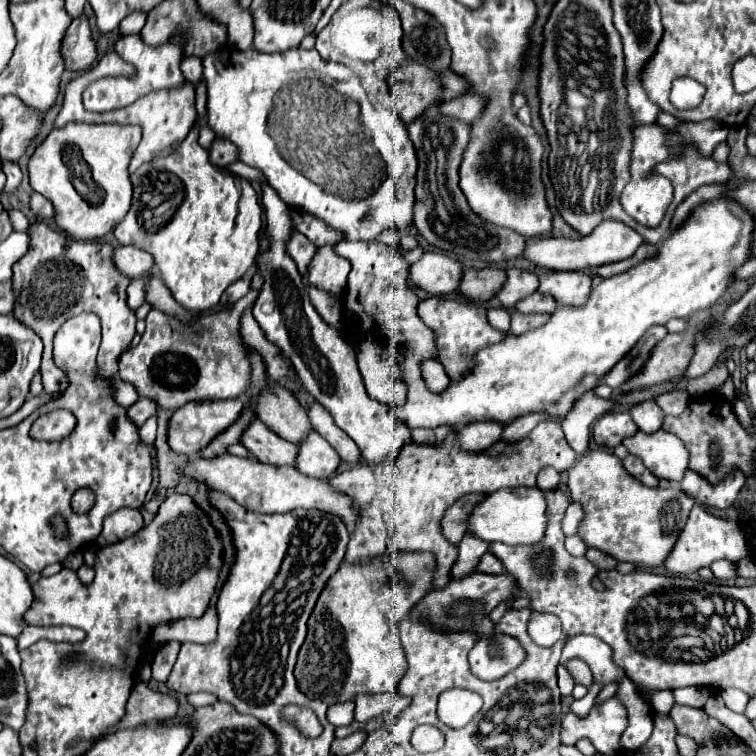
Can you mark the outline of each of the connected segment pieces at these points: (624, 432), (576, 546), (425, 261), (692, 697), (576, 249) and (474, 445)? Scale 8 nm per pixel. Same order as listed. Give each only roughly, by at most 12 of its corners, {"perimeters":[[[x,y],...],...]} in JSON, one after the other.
{"perimeters":[[[620,410],[598,418],[596,444],[614,448],[638,432],[630,414]],[[580,536],[566,538],[566,550],[574,557],[588,550]],[[426,252],[408,282],[428,294],[452,294],[464,266],[448,254]],[[708,688],[674,690],[676,704],[704,708]],[[620,220],[572,240],[526,238],[522,256],[548,270],[630,258],[644,240]],[[496,422],[460,428],[464,450],[488,448],[502,438]]]}

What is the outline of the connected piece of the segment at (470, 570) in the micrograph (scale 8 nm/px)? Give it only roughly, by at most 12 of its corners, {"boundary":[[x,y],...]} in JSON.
{"boundary":[[466,534],[458,544],[452,578],[474,574],[488,544]]}

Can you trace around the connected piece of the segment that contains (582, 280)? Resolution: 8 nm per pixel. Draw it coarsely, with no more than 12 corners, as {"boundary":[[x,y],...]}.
{"boundary":[[544,272],[538,292],[582,306],[590,294],[586,272]]}

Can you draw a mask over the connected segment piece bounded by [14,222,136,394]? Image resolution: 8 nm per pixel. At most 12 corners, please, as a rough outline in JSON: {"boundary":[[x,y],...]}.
{"boundary":[[32,224],[14,264],[14,316],[44,342],[46,394],[64,392],[56,330],[102,322],[100,376],[136,334],[130,278],[102,240]]}

